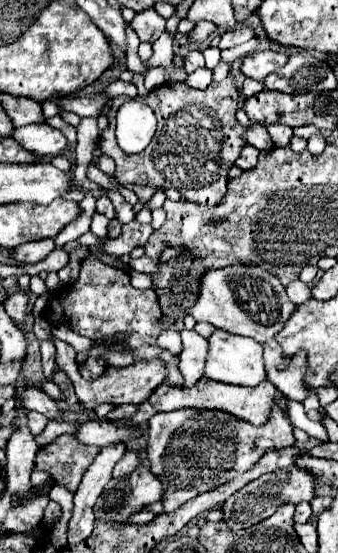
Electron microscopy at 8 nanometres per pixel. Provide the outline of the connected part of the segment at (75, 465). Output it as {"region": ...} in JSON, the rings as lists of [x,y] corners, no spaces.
{"region":[[[64,434],[37,452],[35,468],[51,474],[59,486],[75,492],[99,451],[99,447],[83,445],[73,435]]]}

